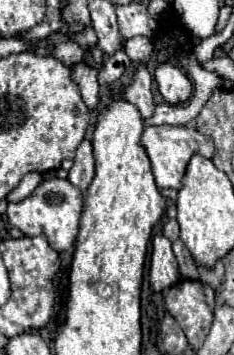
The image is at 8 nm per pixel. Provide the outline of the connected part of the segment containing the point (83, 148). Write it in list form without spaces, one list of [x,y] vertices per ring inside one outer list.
[[[85,139],[79,147],[77,147],[77,155],[73,159],[73,167],[68,171],[68,180],[79,187],[83,193],[89,187],[89,183],[93,181],[95,175],[95,159],[93,159],[93,149],[91,143]]]

